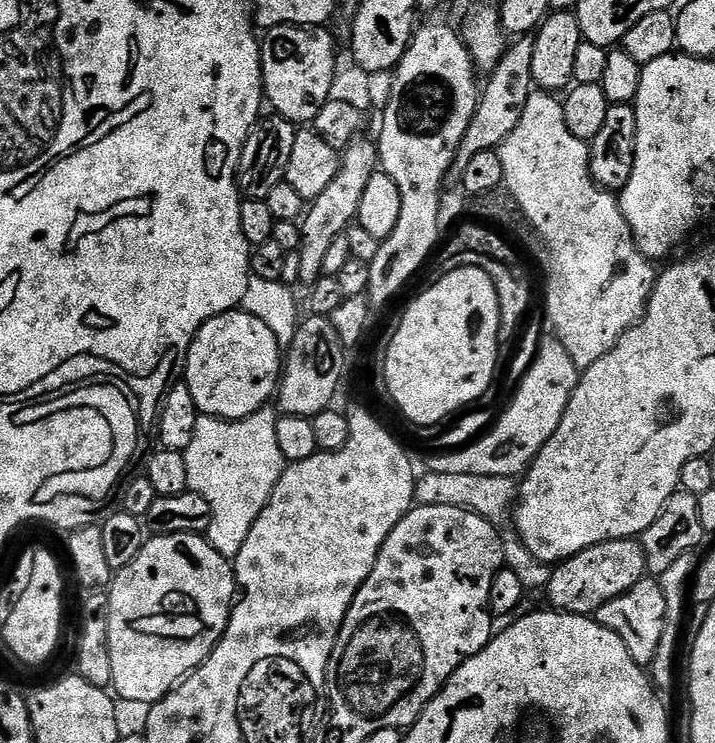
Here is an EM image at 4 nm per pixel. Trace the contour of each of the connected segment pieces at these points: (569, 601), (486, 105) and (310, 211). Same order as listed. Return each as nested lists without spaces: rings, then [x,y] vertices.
[[[639,539],[607,540],[555,565],[546,589],[546,600],[552,603],[549,605],[557,612],[569,612],[571,616],[592,616],[599,608],[606,606],[610,598],[626,594],[630,586],[645,579],[645,576],[644,547]]]
[[[531,35],[519,37],[513,46],[505,47],[504,57],[498,62],[498,66],[492,69],[487,77],[488,85],[483,85],[478,96],[476,113],[466,130],[466,134],[460,143],[460,149],[456,152],[457,169],[466,166],[474,154],[482,154],[499,149],[500,144],[514,126],[518,126],[518,118],[522,118],[522,110],[526,110],[526,102],[534,91],[532,82],[532,63],[534,62],[534,39]]]
[[[358,138],[354,142],[350,142],[348,148],[343,149],[340,169],[334,182],[330,182],[330,186],[326,186],[326,190],[322,190],[322,194],[318,194],[318,198],[307,205],[306,211],[299,221],[302,242],[298,253],[298,259],[300,259],[298,280],[301,285],[304,283],[304,286],[310,286],[318,277],[324,275],[322,261],[326,259],[330,245],[334,243],[334,238],[343,236],[352,227],[358,214],[358,206],[362,202],[362,194],[365,192],[370,178],[378,170],[377,141],[364,139]]]

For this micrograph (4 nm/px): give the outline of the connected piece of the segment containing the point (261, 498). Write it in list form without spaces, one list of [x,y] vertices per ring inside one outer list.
[[[272,406],[262,407],[241,420],[219,420],[216,416],[197,415],[194,438],[190,438],[190,446],[183,451],[189,489],[210,502],[212,517],[206,533],[208,544],[229,562],[235,561],[242,550],[258,514],[262,514],[284,473],[286,461],[278,446],[277,419],[277,409]]]

